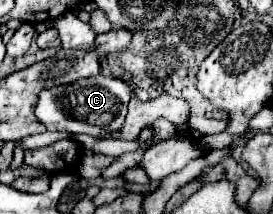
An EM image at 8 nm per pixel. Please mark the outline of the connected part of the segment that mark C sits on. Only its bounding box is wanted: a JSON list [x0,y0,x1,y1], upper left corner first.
[35,77,131,139]

